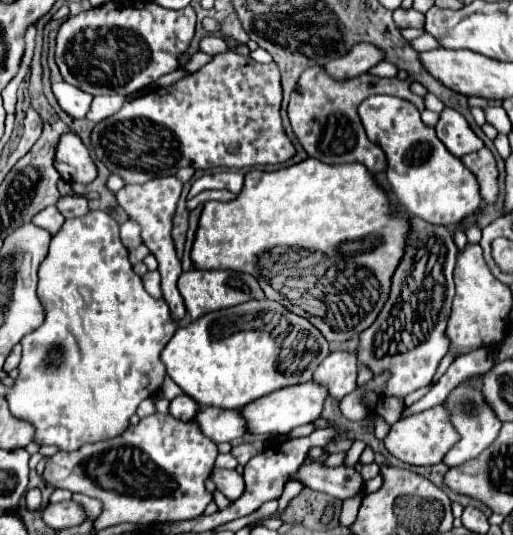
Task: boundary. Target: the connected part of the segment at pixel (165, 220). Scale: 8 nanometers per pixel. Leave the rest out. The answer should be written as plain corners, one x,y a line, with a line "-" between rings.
171,175
171,177
151,179
149,183
143,183
143,185
125,185
123,189
119,189
115,193
117,205
121,209
125,209
125,213
133,221
137,221
141,225
141,239
147,245
147,249
155,255
155,259
159,261
163,299
167,301
167,305
173,311
173,317
175,319
183,319
185,317
183,297
179,295
179,289
177,289
177,279
181,275
181,261
177,259
175,243
173,243
173,237
171,237
173,215
175,215
175,209
177,209
177,201
179,201
181,189
183,189
183,183
175,175

